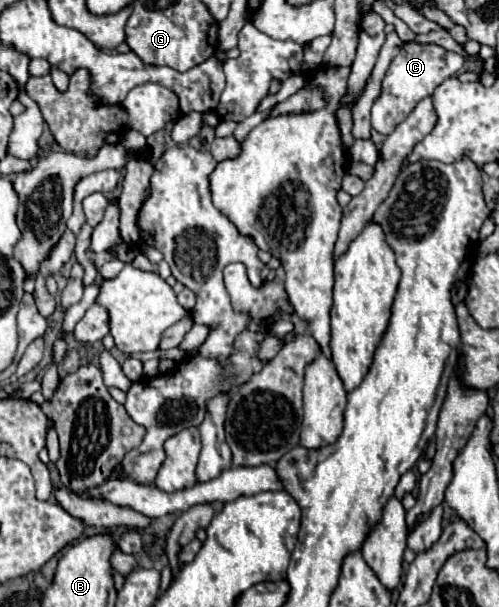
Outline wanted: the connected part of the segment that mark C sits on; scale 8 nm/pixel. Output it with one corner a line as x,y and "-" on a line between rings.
404,43
402,51
394,57
384,83
382,83
382,95
378,97
378,101
372,107
372,127
378,133
390,135
394,131
394,127
398,123
402,123
408,113
416,107
418,101
422,101
424,97
430,97
432,91
448,77
452,77
454,73
460,71
460,67
464,65
464,57
448,51
440,45
416,45
416,43

